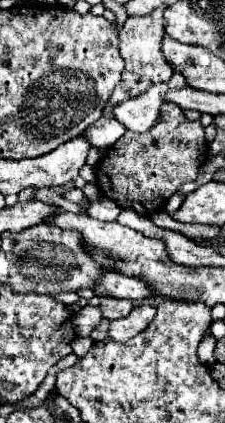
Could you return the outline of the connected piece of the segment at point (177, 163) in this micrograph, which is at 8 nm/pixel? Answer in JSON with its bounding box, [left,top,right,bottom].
[97,103,207,216]

